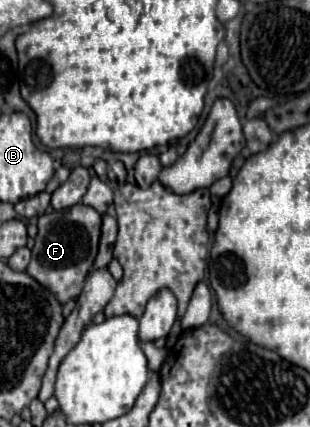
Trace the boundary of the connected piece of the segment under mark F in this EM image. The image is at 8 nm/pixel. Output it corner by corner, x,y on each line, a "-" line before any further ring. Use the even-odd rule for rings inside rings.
74,204
62,212
44,212
38,218
38,234
34,238
32,260
28,264
28,274
56,296
60,304
76,300
84,288
86,276
92,270
94,258
98,254
102,216
86,204

